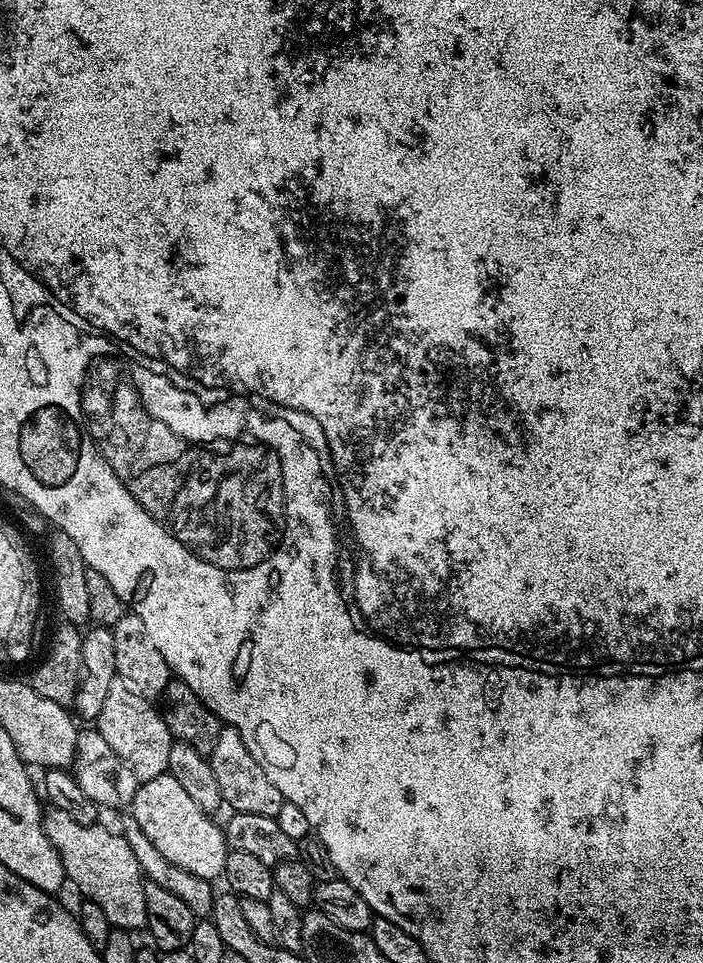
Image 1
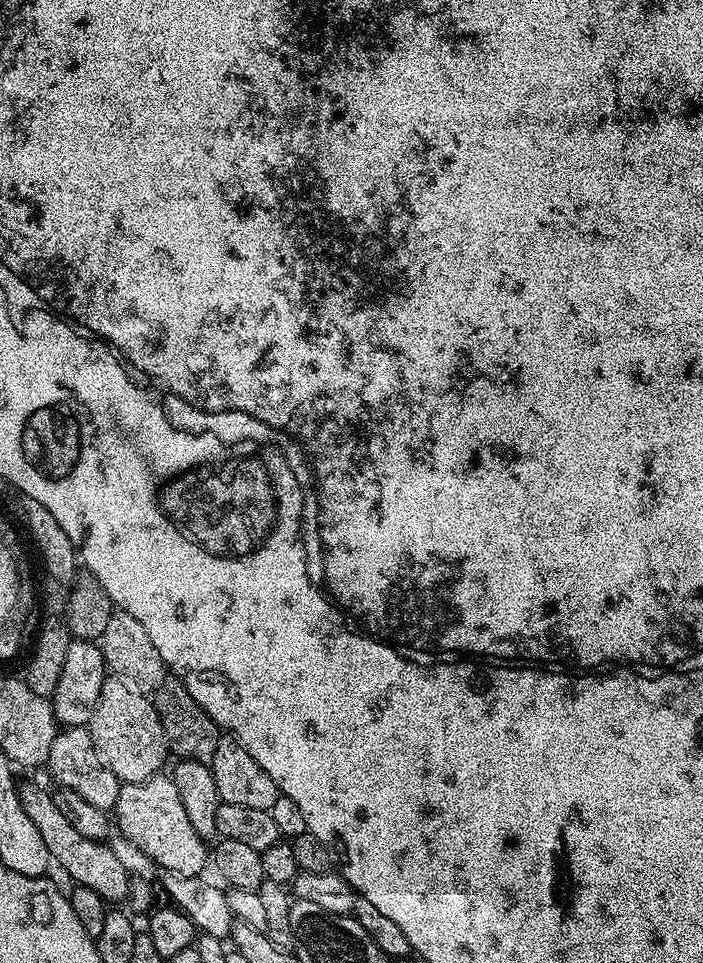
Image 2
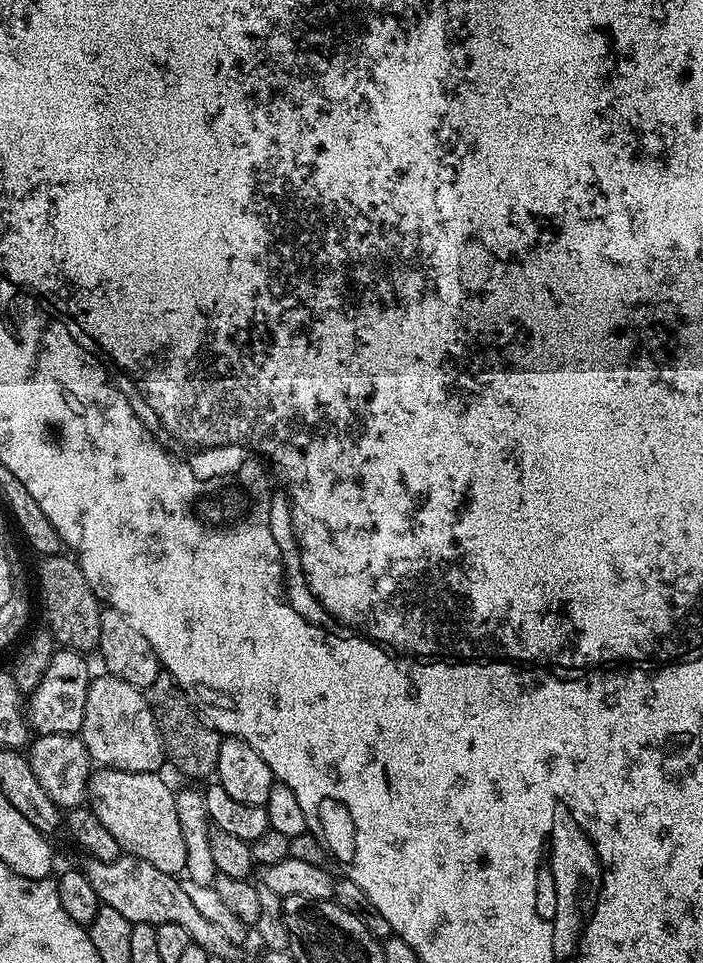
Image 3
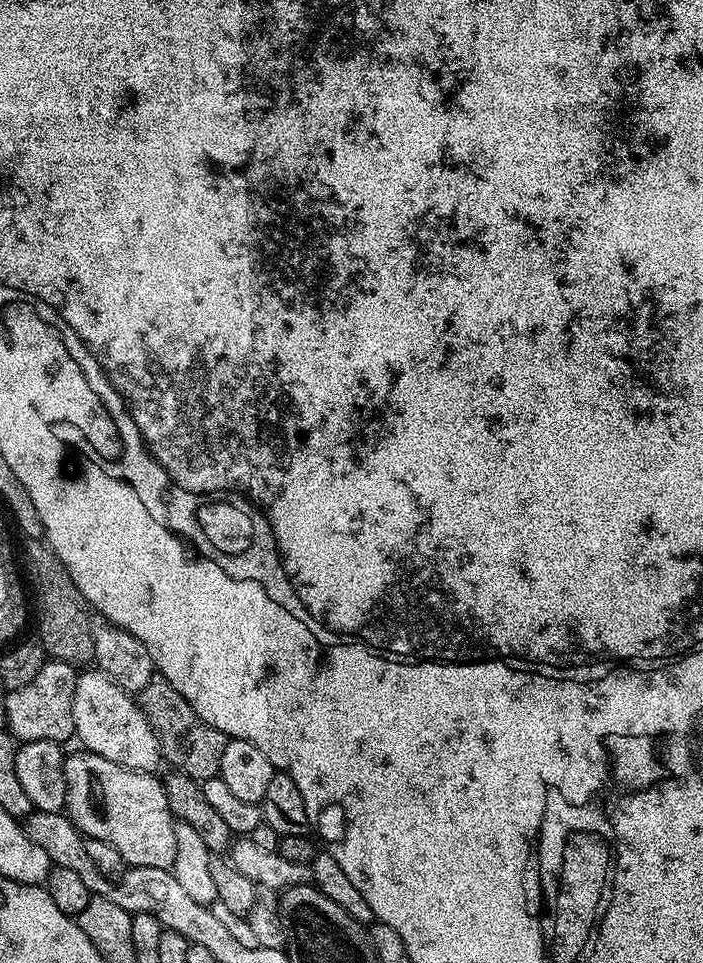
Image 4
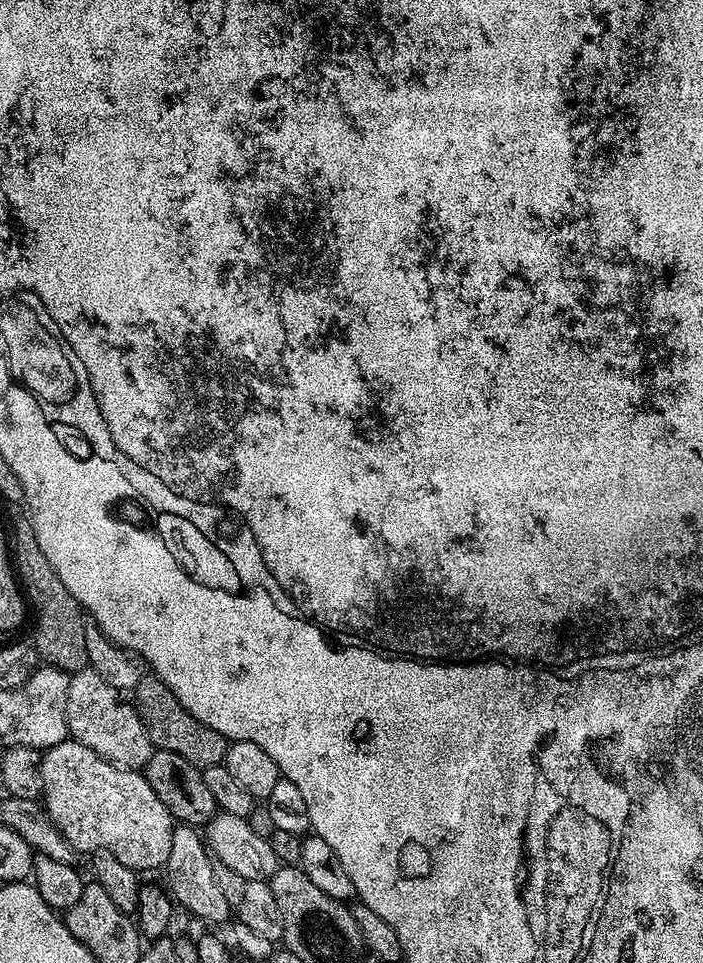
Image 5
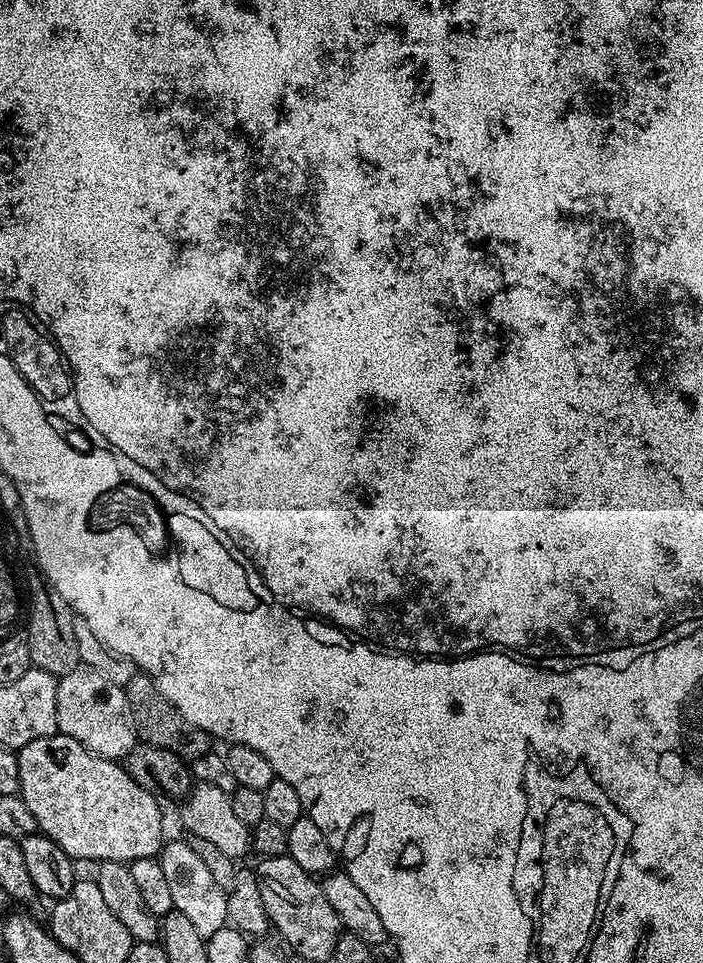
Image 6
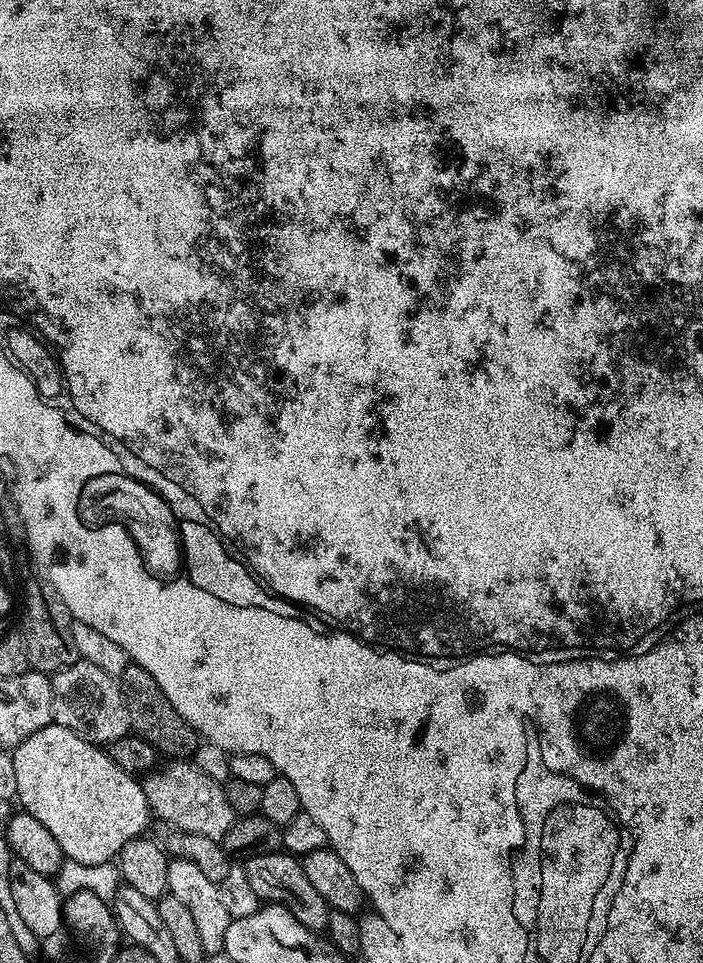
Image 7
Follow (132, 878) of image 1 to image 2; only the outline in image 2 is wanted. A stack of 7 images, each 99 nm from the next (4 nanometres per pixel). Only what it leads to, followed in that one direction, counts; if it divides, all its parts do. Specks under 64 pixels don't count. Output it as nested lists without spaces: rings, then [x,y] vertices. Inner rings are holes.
[[[36,784],[19,785],[20,801],[30,817],[30,822],[34,822],[38,834],[42,834],[42,842],[46,842],[49,857],[53,861],[60,863],[60,868],[72,879],[73,885],[81,884],[90,886],[94,894],[98,894],[106,902],[112,900],[127,901],[130,896],[130,879],[128,880],[128,868],[124,865],[124,860],[103,840],[91,840],[85,835],[78,834],[74,830],[73,824],[58,810],[55,805],[55,798],[51,791],[43,792]]]

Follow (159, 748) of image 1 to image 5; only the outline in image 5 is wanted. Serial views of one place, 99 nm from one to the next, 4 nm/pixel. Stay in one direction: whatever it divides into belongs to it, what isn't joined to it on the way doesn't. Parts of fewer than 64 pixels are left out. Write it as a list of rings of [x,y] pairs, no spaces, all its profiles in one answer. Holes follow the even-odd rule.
[[[86,667],[81,672],[71,673],[68,677],[68,689],[66,690],[66,722],[68,723],[68,734],[71,739],[77,740],[82,746],[94,750],[102,759],[111,764],[117,764],[120,768],[131,768],[143,770],[148,764],[154,751],[152,743],[140,721],[140,715],[136,713],[135,707],[123,700],[121,693],[102,674],[98,674],[93,668]]]

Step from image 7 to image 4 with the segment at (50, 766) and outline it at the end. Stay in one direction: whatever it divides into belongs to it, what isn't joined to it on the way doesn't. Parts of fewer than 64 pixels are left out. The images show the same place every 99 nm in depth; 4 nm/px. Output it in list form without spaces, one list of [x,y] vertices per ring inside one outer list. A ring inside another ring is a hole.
[[[79,750],[64,761],[66,774],[66,815],[76,829],[90,839],[101,839],[118,850],[125,865],[134,868],[167,868],[174,862],[174,826],[170,806],[166,802],[164,781],[150,772],[135,772],[118,766],[87,750]]]

